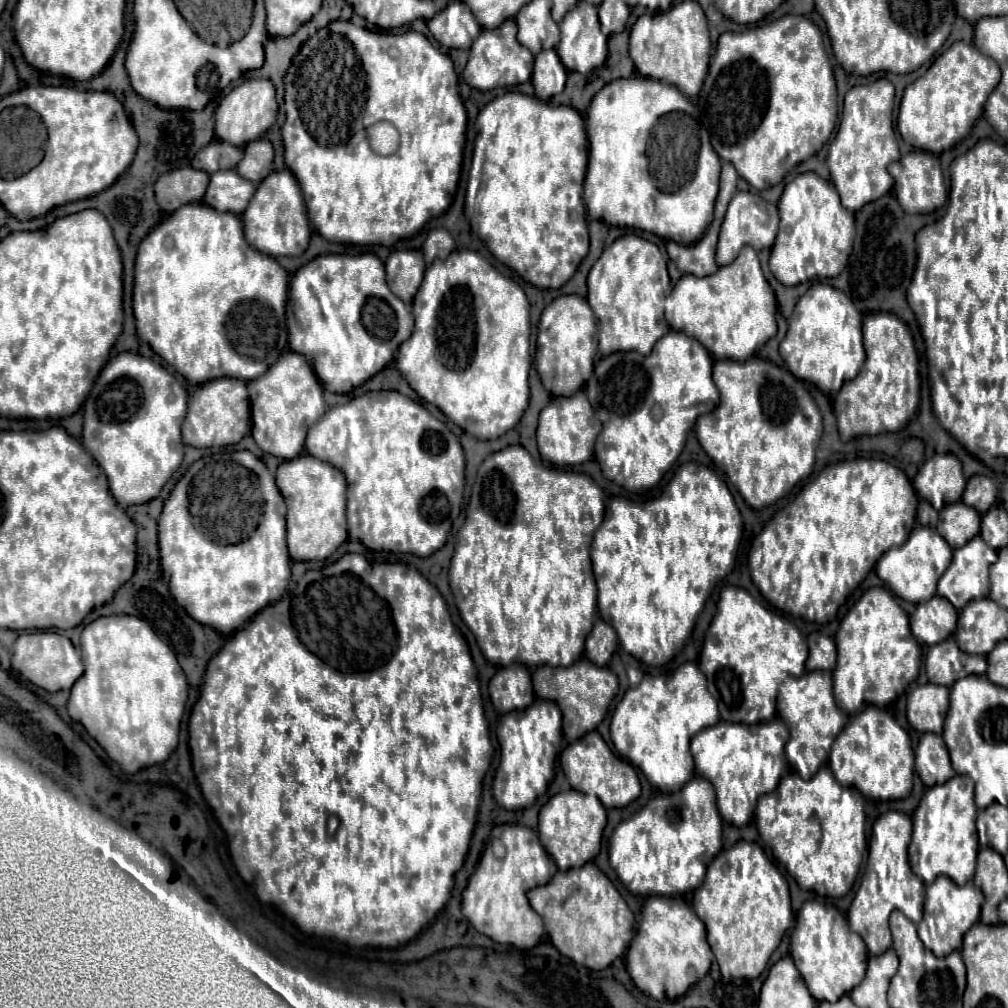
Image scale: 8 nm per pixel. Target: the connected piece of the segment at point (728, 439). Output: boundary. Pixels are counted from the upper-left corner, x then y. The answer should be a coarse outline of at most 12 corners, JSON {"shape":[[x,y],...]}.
{"shape":[[768,359],[713,364],[706,455],[750,507],[812,473],[822,415]]}

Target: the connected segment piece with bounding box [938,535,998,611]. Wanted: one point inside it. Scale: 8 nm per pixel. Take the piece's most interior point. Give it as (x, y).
(967, 578)

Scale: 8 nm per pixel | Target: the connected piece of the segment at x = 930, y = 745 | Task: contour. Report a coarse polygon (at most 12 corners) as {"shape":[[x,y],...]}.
{"shape":[[926,733],[916,749],[916,773],[928,787],[956,771],[940,735]]}

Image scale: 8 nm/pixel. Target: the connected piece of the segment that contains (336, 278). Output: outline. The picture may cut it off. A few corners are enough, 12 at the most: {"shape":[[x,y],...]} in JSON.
{"shape":[[376,255],[291,277],[288,343],[326,391],[382,371],[414,327]]}

